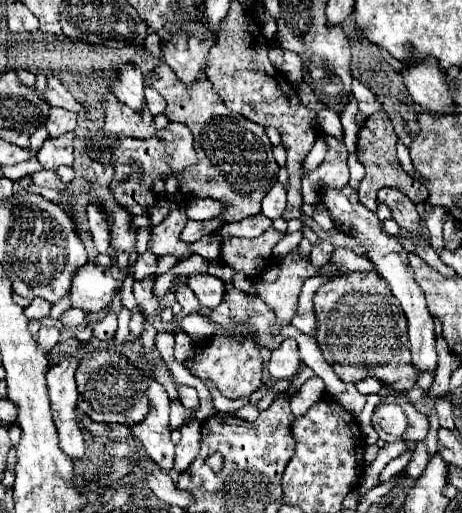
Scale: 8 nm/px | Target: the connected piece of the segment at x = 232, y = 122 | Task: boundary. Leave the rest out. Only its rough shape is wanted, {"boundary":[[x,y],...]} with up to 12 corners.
{"boundary":[[164,62],[150,86],[188,126],[196,164],[178,206],[218,200],[224,224],[260,214],[278,174],[264,128],[208,80]]}

